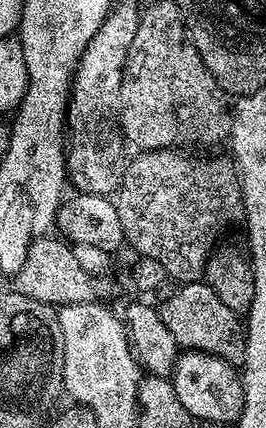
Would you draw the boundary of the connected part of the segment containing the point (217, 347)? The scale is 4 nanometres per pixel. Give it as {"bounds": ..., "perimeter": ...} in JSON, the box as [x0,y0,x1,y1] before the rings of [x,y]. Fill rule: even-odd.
{"bounds":[158,281,246,365],"perimeter":[[[197,281],[177,286],[174,297],[159,304],[158,310],[162,325],[170,329],[170,337],[174,337],[177,348],[212,354],[233,365],[243,360],[246,331],[241,316],[223,304],[218,293],[214,293],[214,289],[210,289],[207,283]]]}

